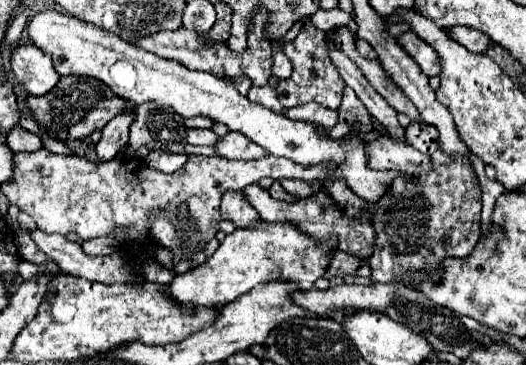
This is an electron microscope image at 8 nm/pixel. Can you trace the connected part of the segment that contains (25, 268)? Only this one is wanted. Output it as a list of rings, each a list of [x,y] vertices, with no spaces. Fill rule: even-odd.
[[[20,261],[18,273],[20,273],[24,279],[32,279],[34,275],[38,275],[38,271],[46,271],[46,267],[40,267],[40,265],[34,265],[34,263],[28,263],[28,261]]]

